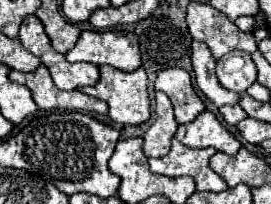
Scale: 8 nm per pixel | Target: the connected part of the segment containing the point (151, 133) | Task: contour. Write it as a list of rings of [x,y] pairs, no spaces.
[[[156,92],[156,122],[144,134],[144,154],[150,158],[162,158],[170,150],[170,140],[178,128],[172,114],[172,102],[164,92]]]

